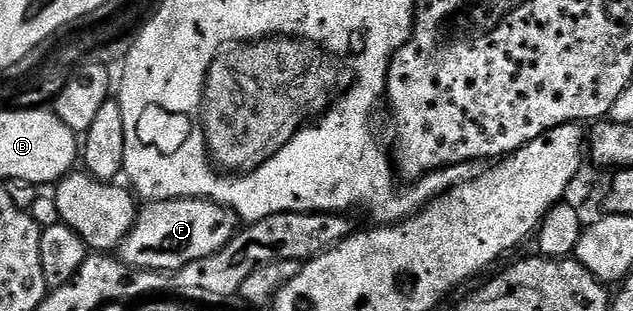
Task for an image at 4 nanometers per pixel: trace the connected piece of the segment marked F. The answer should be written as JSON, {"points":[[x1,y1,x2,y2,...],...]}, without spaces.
{"points":[[180,197,170,201,151,201,137,210,137,218,131,231,121,240,119,256,121,260,142,271,172,271,195,263,207,255,215,255,238,232,239,221,229,210,203,197]]}

